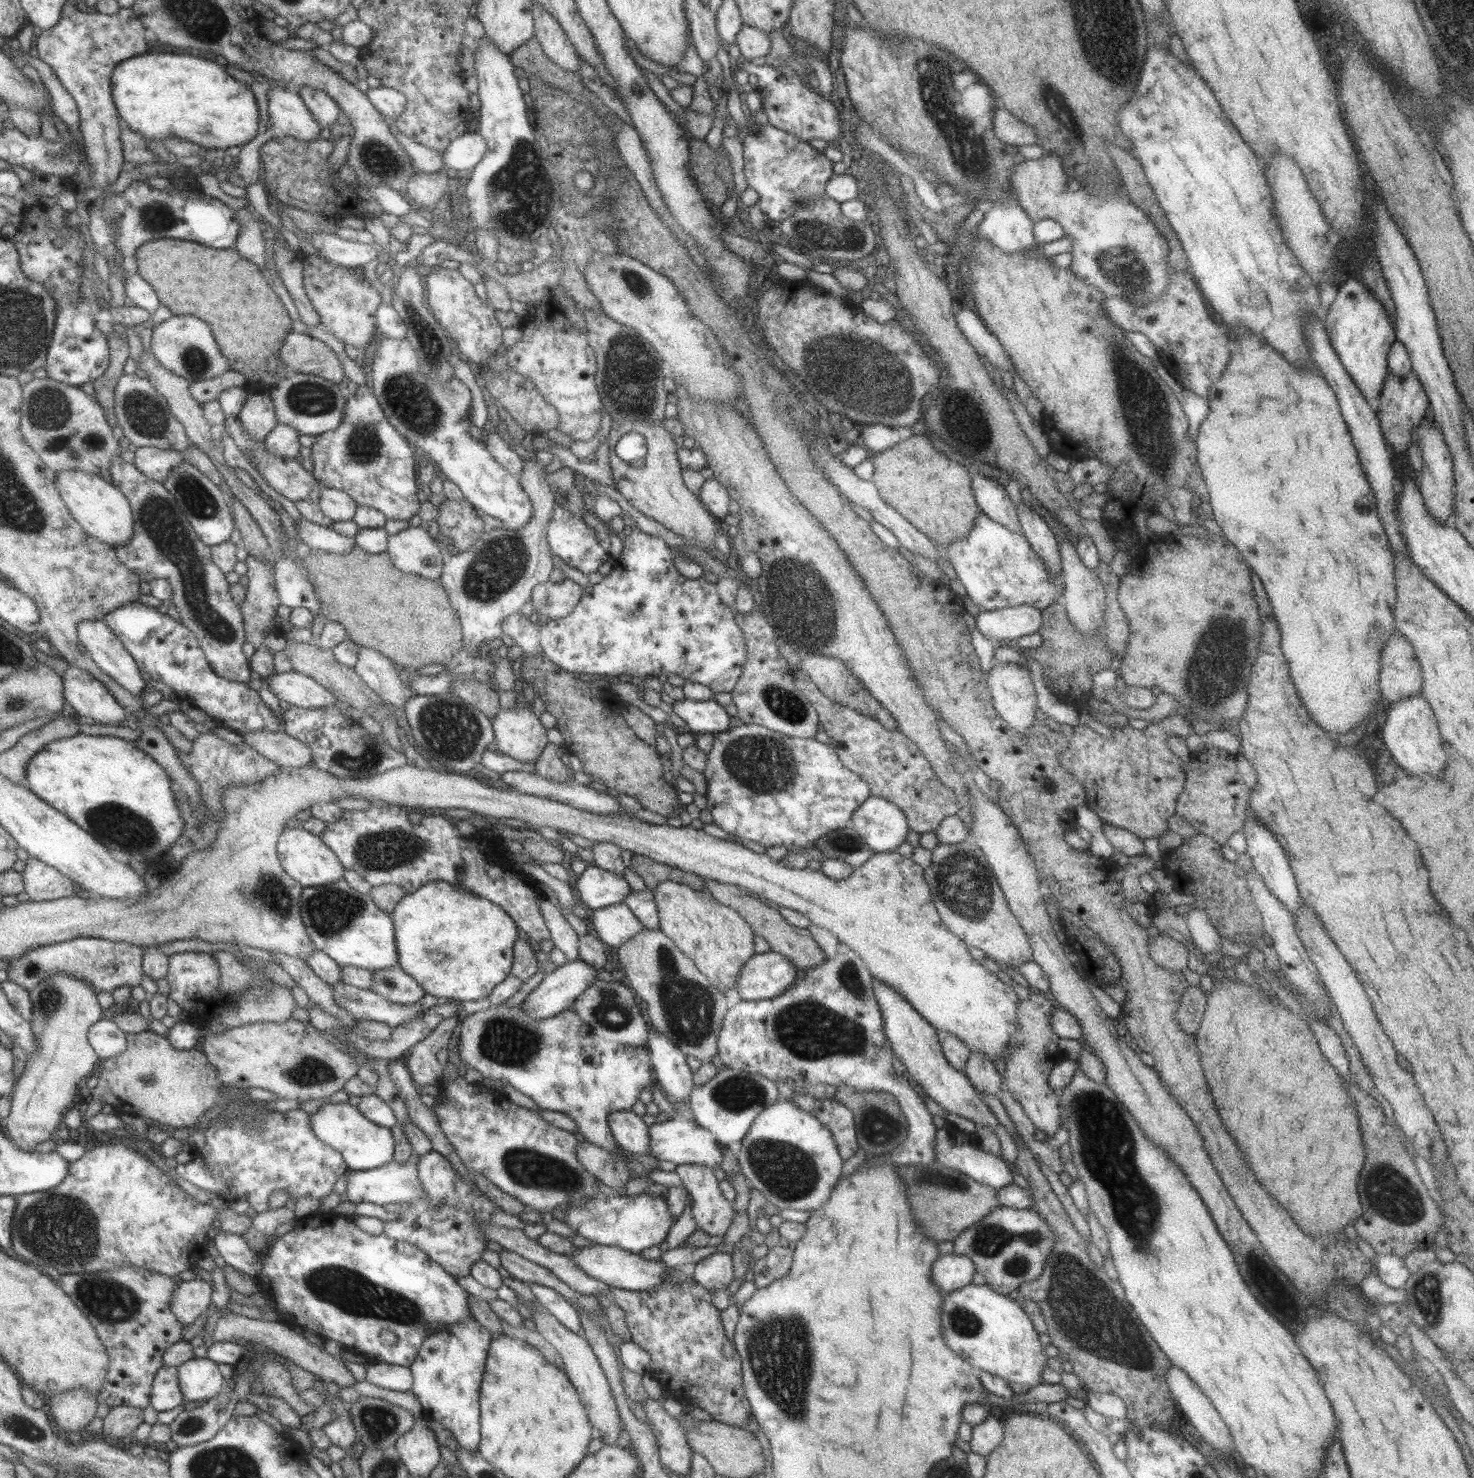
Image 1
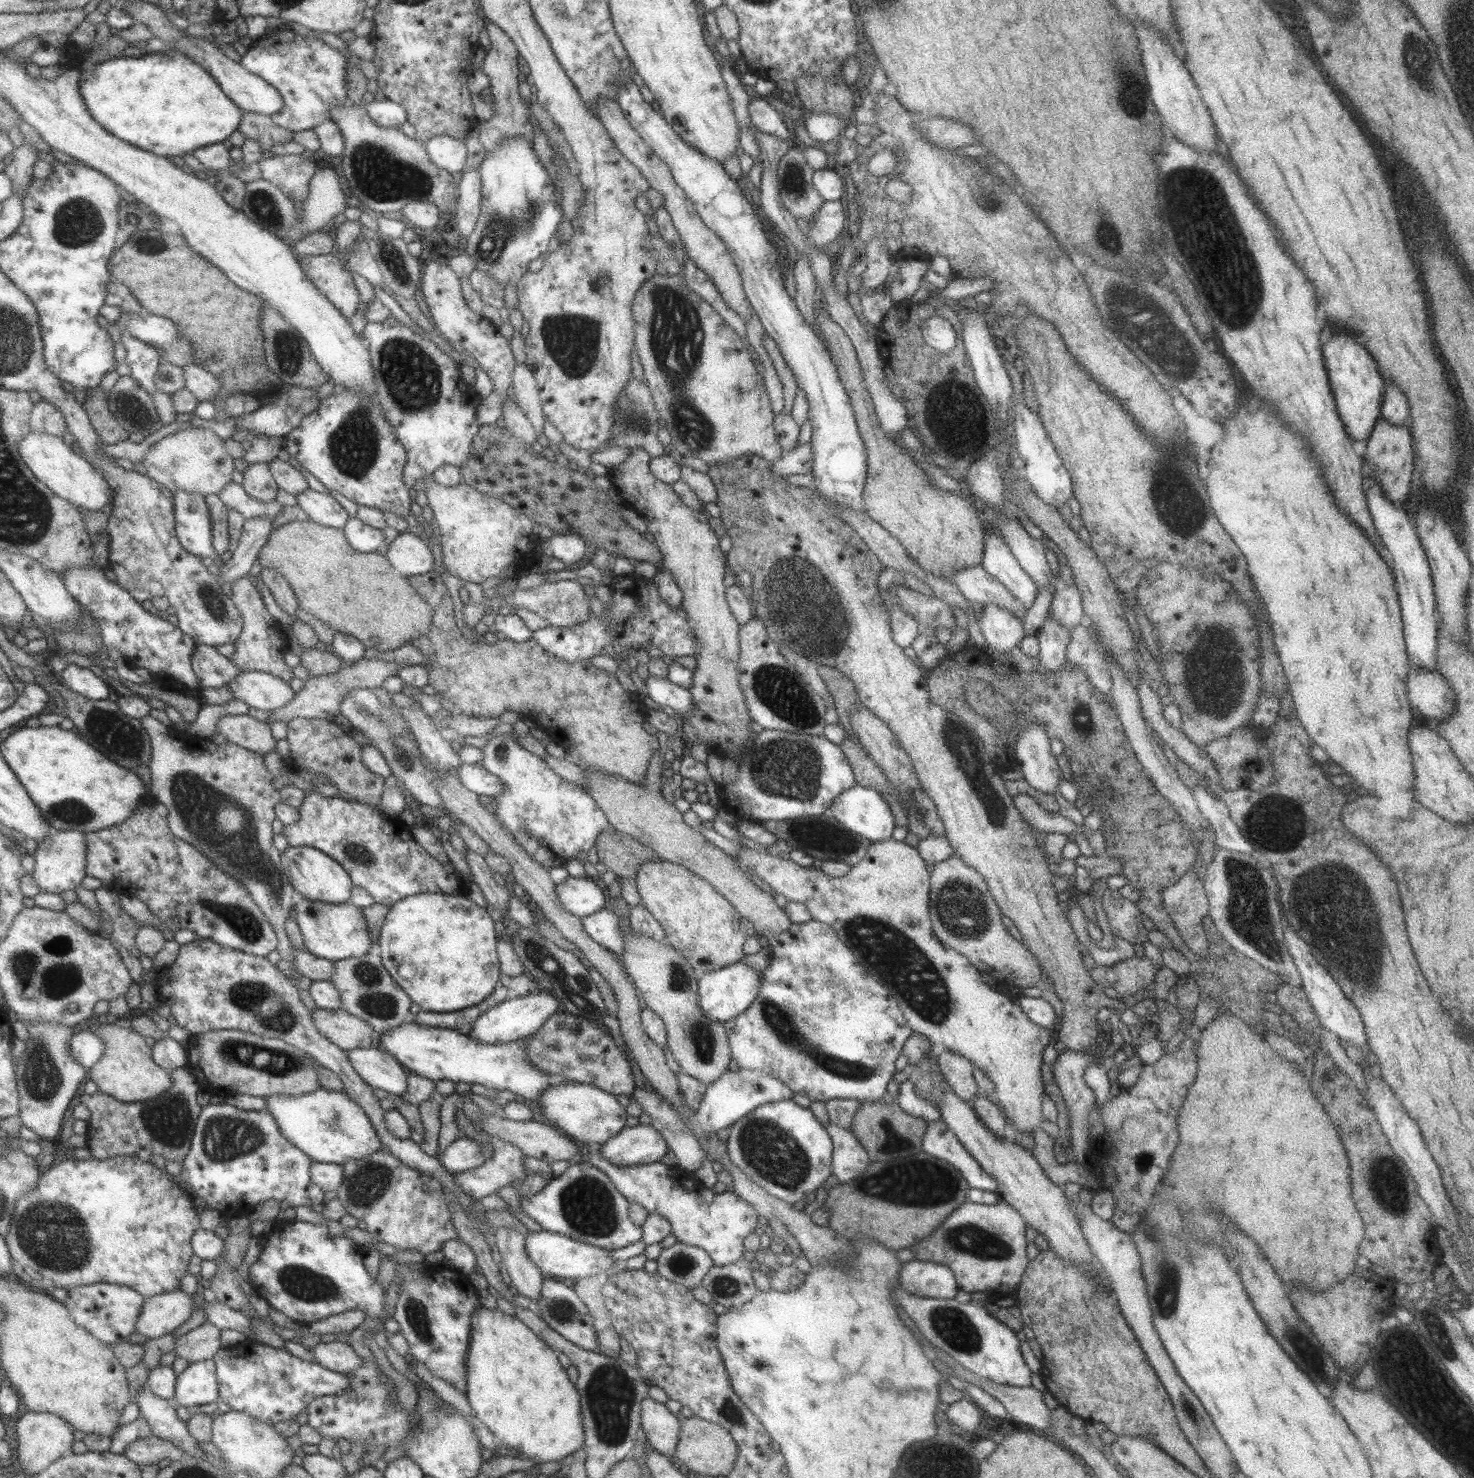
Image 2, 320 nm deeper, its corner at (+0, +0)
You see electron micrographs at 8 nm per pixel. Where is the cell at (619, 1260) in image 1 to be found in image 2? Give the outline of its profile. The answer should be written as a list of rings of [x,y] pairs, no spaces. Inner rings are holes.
[[[529,1231],[524,1236],[524,1249],[528,1259],[548,1278],[576,1279],[606,1271],[614,1261],[609,1256],[609,1250],[599,1246],[577,1242],[572,1238],[553,1232]]]

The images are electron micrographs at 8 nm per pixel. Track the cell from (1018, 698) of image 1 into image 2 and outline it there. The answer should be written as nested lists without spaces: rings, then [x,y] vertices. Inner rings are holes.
[[[1035,724],[1019,731],[1015,741],[1014,768],[1022,772],[1031,788],[1053,796],[1060,771],[1050,751],[1050,738]]]

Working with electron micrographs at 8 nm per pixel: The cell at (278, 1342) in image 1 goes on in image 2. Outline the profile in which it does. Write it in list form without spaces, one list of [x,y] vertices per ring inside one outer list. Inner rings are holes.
[[[207,1322],[197,1328],[178,1335],[172,1346],[175,1357],[184,1358],[185,1362],[197,1362],[211,1359],[219,1348],[219,1329]]]

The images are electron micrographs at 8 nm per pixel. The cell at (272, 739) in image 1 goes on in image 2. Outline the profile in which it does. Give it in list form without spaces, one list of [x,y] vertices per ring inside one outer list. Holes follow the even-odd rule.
[[[246,714],[221,716],[216,724],[220,738],[264,755],[276,748],[269,725]]]

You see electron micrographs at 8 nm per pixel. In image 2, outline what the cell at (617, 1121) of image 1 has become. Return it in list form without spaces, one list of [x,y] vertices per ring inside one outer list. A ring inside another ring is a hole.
[[[565,1081],[545,1088],[539,1096],[539,1110],[558,1130],[571,1137],[583,1149],[600,1145],[625,1127],[625,1109],[614,1096],[593,1085]]]

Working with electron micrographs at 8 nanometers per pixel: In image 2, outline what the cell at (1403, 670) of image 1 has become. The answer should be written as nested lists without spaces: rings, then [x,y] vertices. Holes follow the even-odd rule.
[[[1410,664],[1405,688],[1409,704],[1423,717],[1441,721],[1454,713],[1455,693],[1439,672]]]

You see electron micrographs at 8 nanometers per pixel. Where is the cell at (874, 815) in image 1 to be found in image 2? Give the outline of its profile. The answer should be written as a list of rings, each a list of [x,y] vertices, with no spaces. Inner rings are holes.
[[[853,785],[829,803],[831,816],[850,832],[871,842],[891,838],[895,827],[887,802],[875,789]]]

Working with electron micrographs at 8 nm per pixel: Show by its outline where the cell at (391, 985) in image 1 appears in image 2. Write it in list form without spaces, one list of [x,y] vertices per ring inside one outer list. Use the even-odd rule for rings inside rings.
[[[378,947],[370,949],[360,957],[342,958],[332,961],[332,971],[328,981],[337,991],[340,1009],[369,1024],[381,1036],[385,1030],[401,1026],[411,1020],[407,993],[390,977],[380,961]]]

